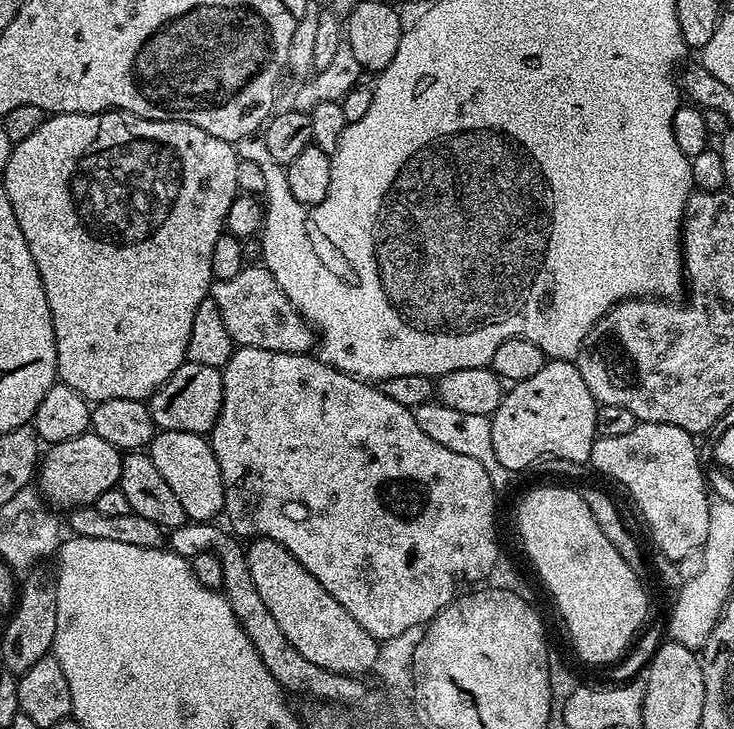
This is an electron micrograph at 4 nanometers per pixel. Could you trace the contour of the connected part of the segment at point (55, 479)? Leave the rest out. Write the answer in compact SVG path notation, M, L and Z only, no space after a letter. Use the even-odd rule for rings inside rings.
M91 430L83 432L78 438L70 438L70 442L51 445L43 453L38 464L39 491L52 504L95 505L98 494L106 494L106 490L119 485L123 461L121 449L110 446L110 442L98 438Z

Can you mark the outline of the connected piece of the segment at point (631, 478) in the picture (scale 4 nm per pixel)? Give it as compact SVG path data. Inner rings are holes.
M637 423L630 434L618 438L597 438L592 442L591 467L613 476L632 495L642 519L648 523L655 551L666 554L667 558L678 561L691 549L704 547L710 530L710 488L702 467L702 459L696 453L693 433L669 424Z

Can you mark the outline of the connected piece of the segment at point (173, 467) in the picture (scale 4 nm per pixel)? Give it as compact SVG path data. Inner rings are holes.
M157 431L156 437L146 449L151 456L154 466L158 466L158 474L166 478L170 490L174 490L178 502L182 502L185 517L192 522L212 522L224 511L224 483L218 466L218 458L214 458L211 443L199 432L166 432Z

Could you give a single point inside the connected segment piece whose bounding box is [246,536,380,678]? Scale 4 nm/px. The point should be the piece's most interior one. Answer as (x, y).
(321, 629)

